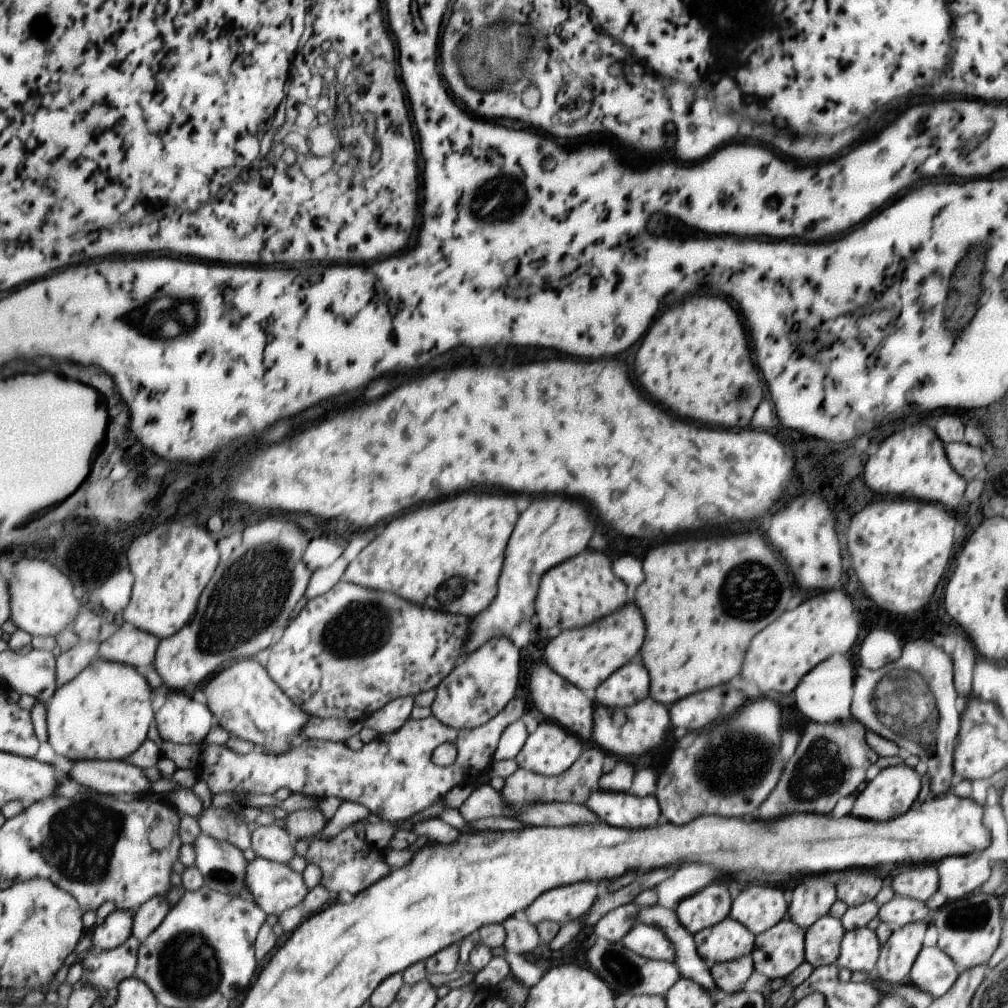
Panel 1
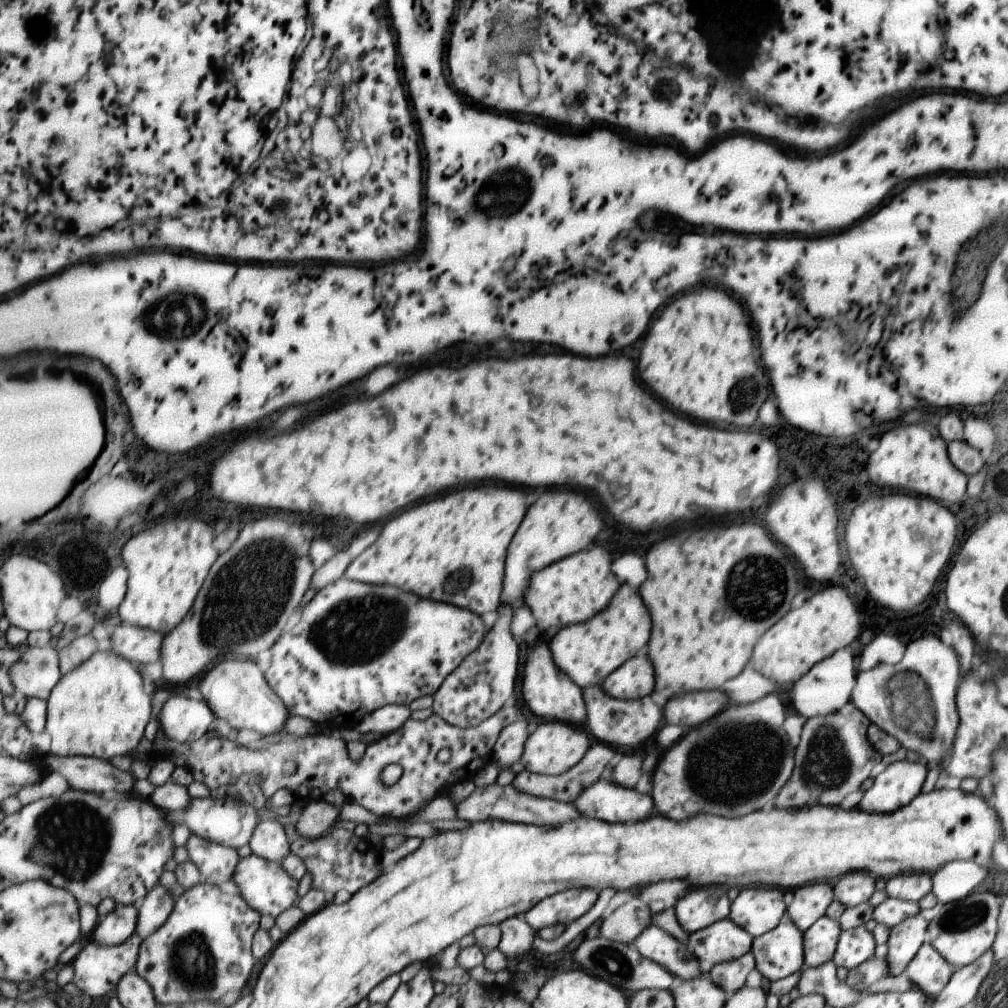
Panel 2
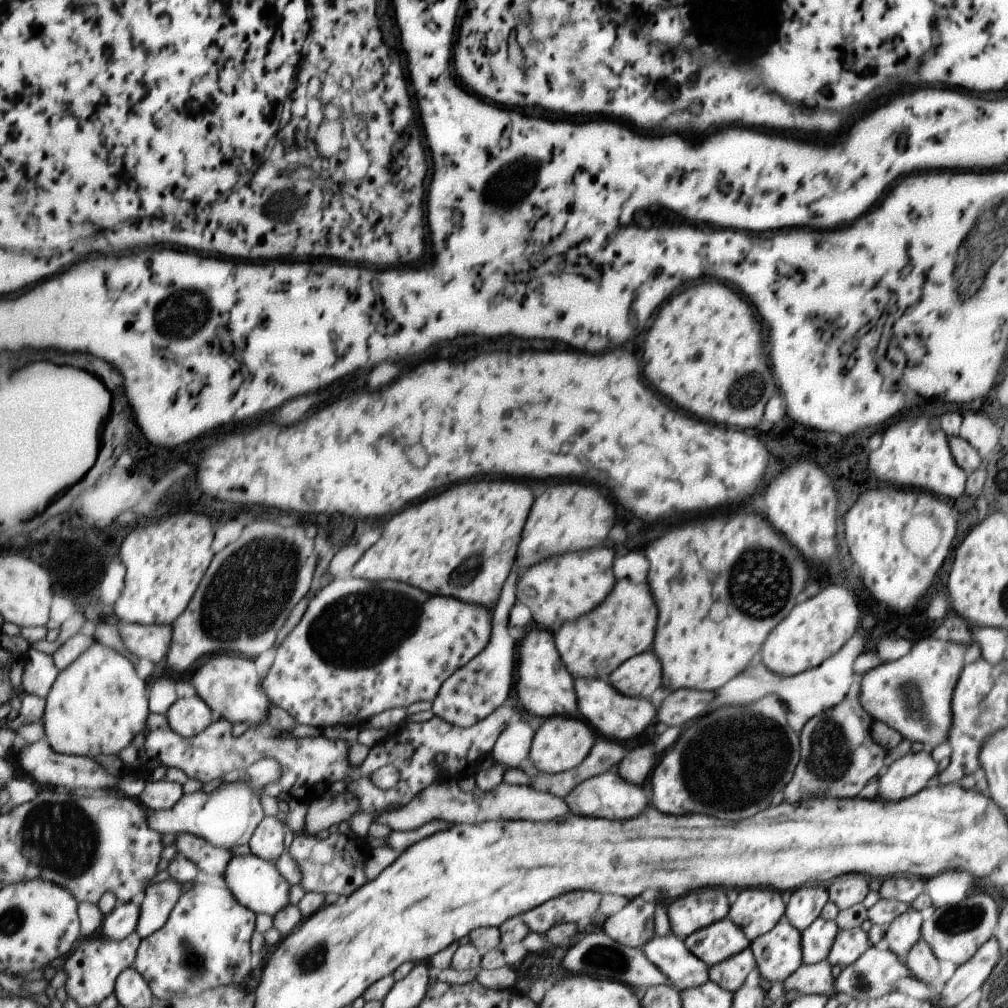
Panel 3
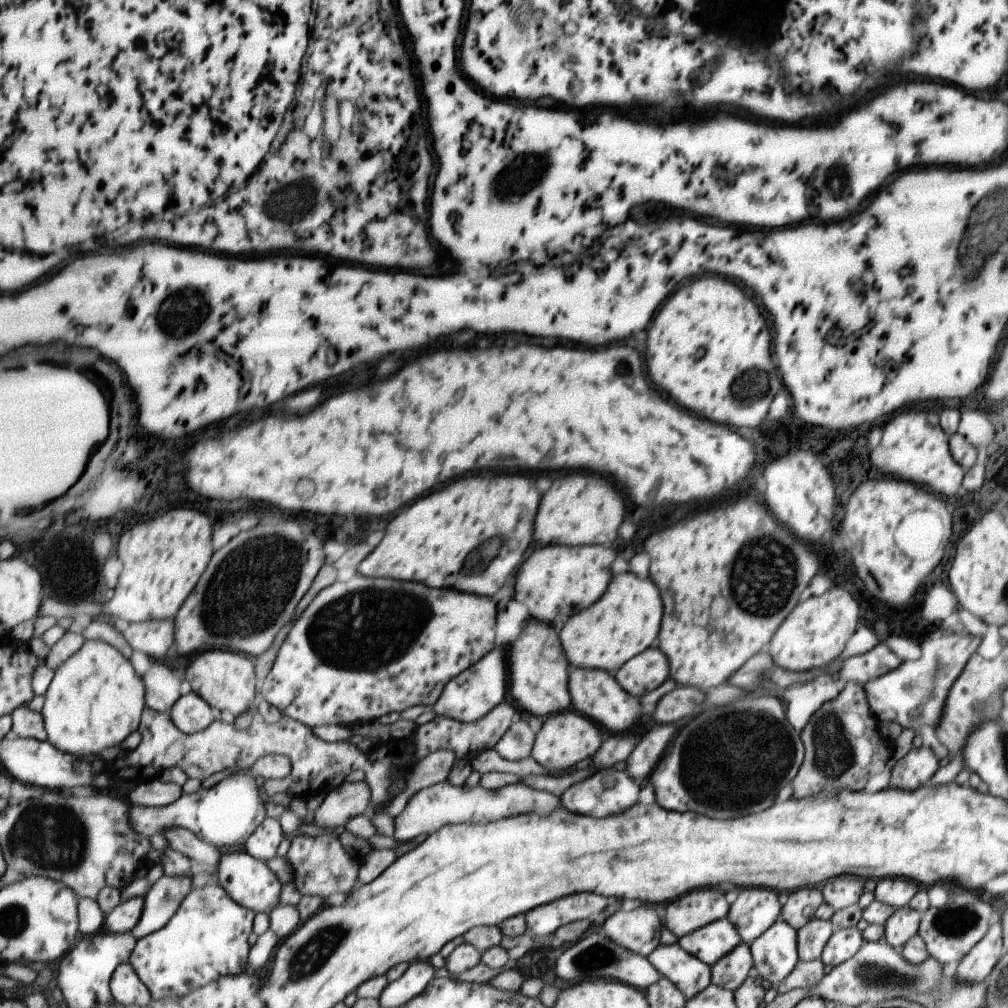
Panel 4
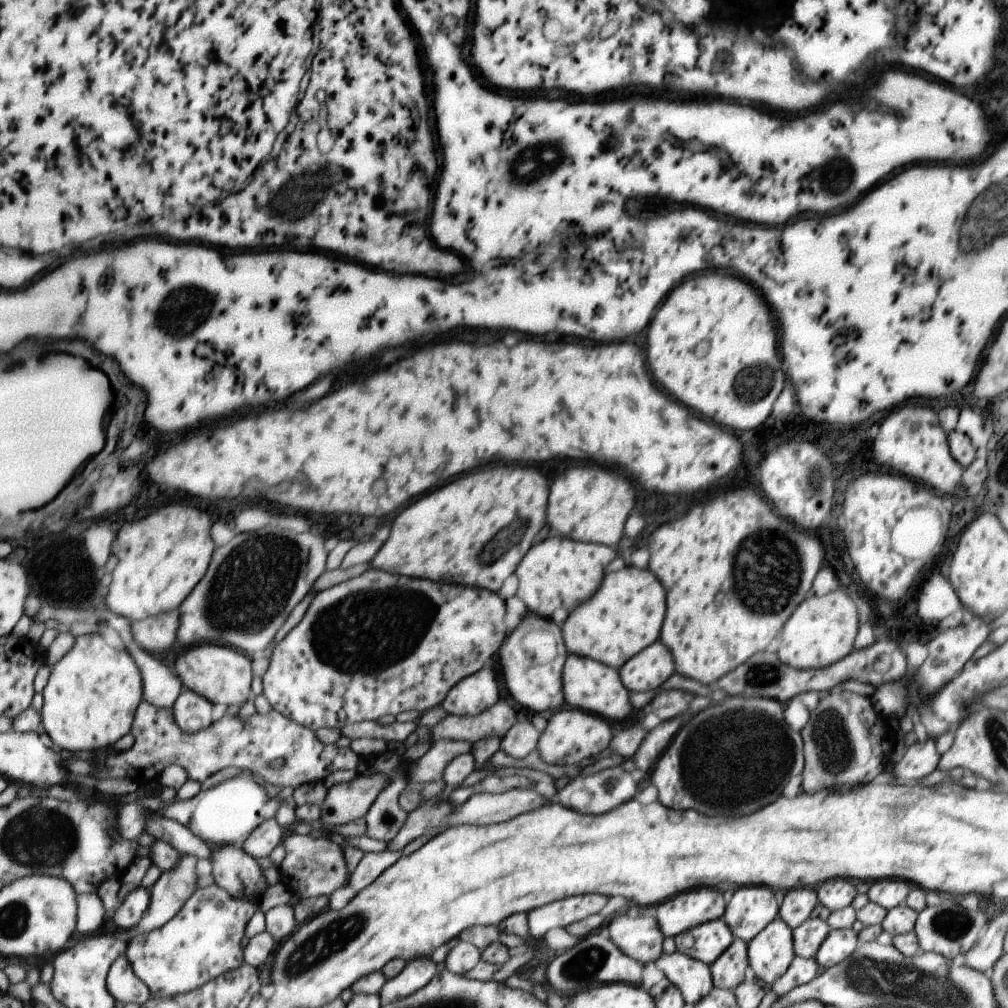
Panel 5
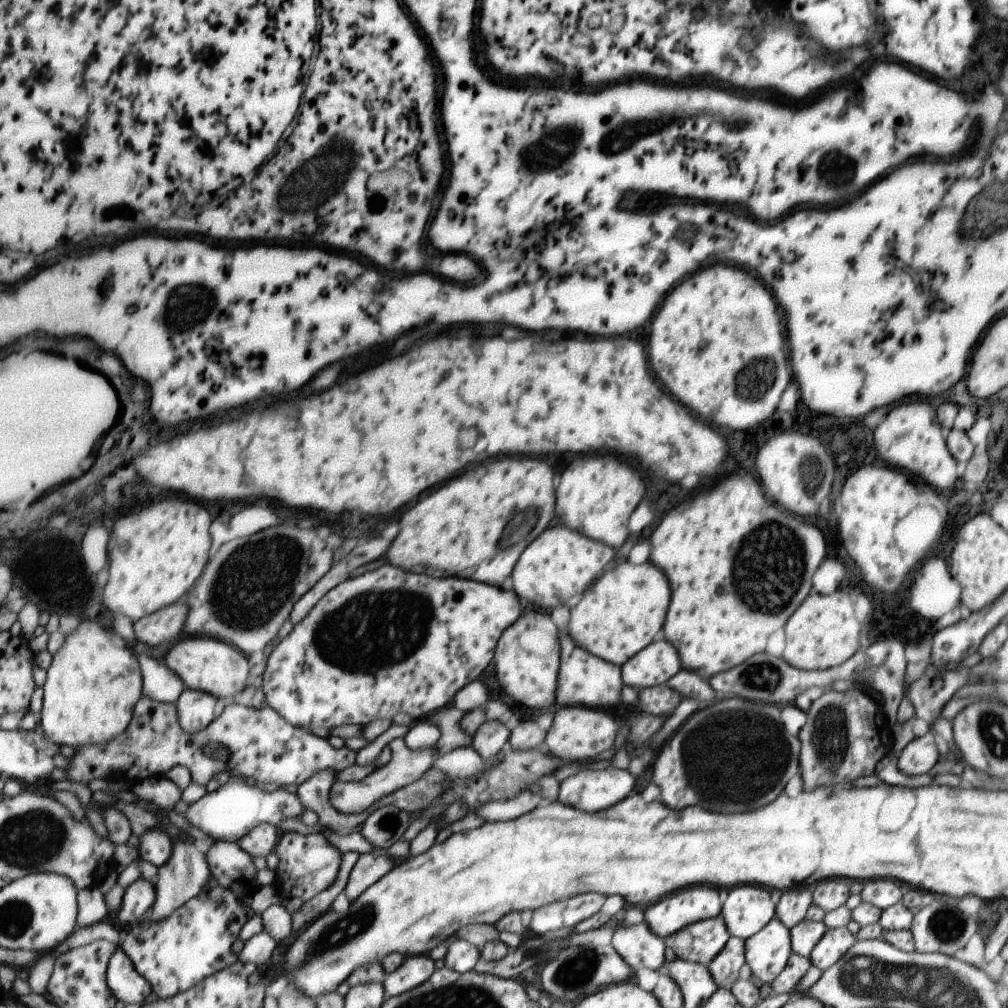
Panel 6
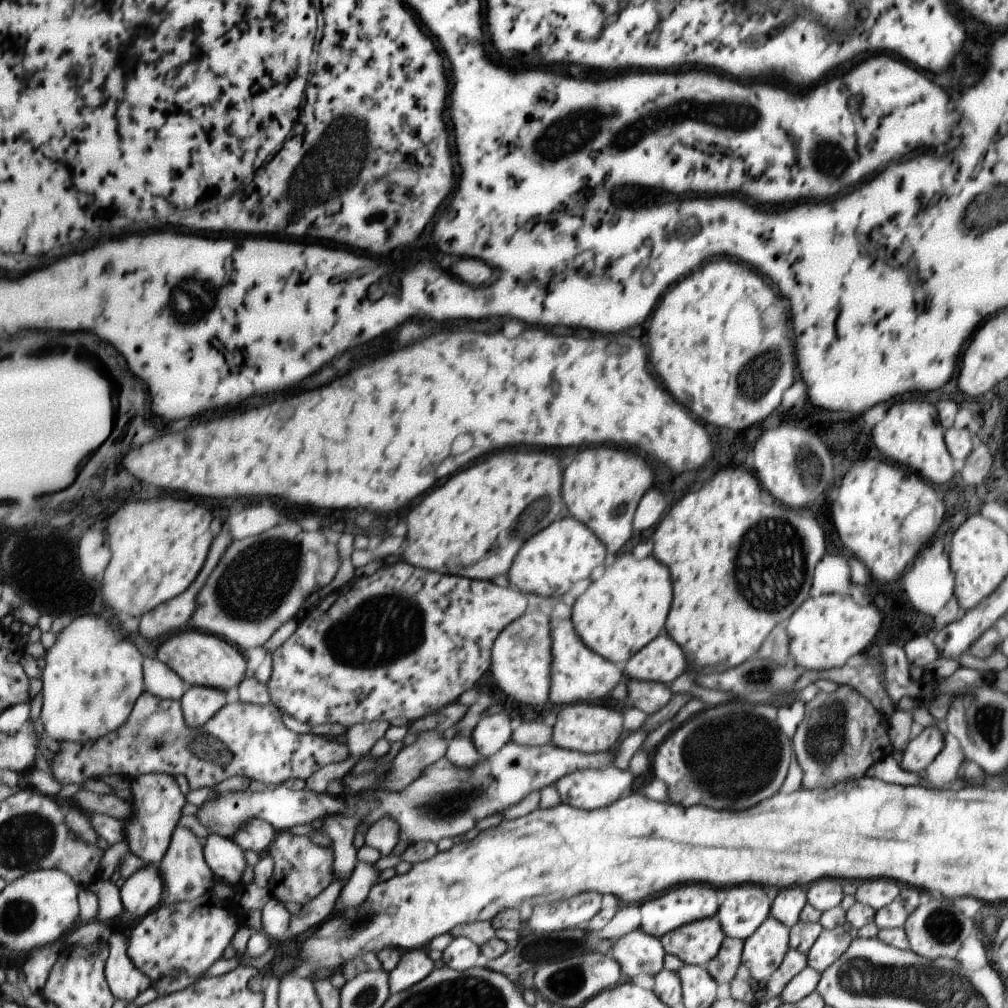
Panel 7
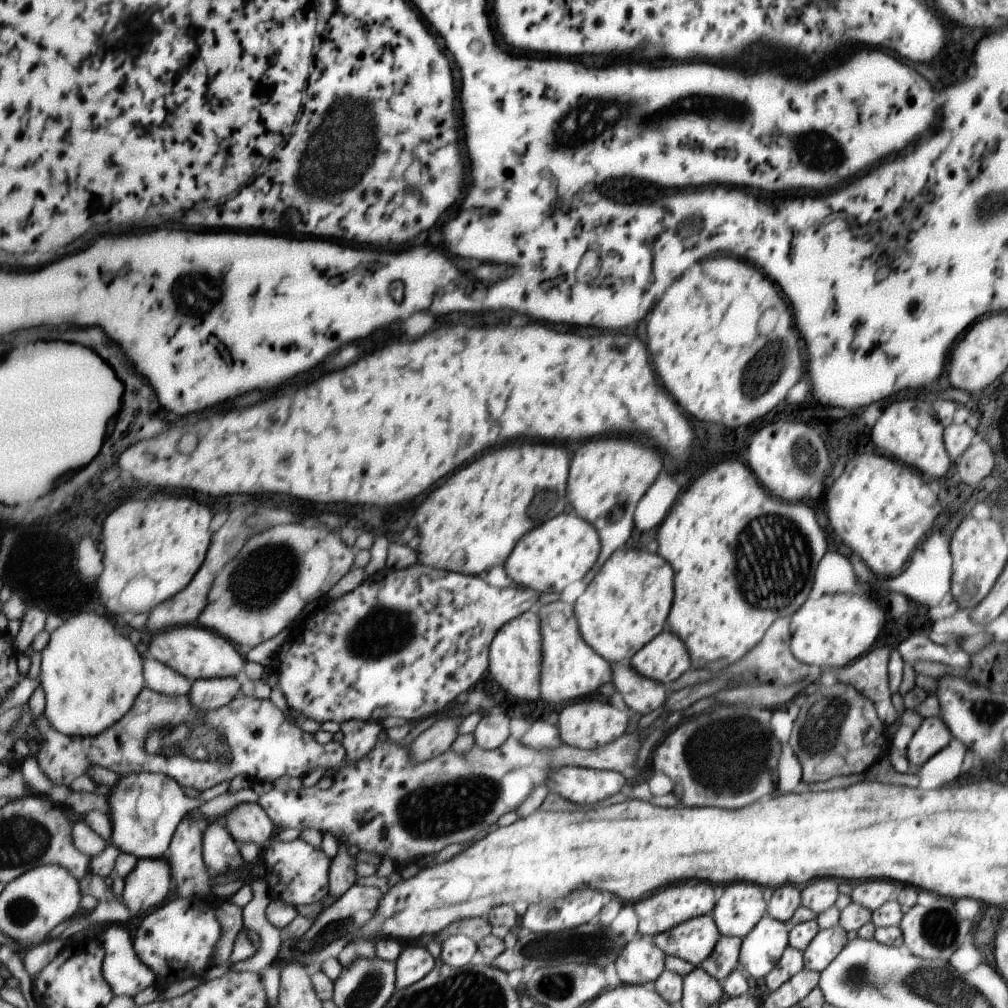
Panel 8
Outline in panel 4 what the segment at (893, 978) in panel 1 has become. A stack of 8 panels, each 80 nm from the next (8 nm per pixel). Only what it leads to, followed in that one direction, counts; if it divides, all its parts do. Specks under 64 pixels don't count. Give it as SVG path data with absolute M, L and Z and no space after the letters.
M908 905L895 909L883 924L884 940L894 949L899 950L910 936L916 934L919 921L919 913Z

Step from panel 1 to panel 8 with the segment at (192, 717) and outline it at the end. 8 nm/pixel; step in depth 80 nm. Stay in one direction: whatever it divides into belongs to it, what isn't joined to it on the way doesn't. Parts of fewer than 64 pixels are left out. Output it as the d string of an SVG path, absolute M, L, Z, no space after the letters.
M236 677L199 679L194 682L189 699L193 706L209 712L228 705L239 690L242 684Z

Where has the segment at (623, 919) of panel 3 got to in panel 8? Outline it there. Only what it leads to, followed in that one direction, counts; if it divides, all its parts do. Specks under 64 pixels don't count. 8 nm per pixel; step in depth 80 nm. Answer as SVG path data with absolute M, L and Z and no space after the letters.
M652 938L631 939L614 962L617 978L623 985L643 985L654 981L664 969L664 955Z

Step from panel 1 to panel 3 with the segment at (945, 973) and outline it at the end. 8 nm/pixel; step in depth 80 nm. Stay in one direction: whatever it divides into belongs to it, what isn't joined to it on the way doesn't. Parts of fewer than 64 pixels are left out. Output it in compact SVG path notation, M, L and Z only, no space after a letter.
M921 938L906 952L904 961L913 978L925 984L933 980L939 972L938 960Z

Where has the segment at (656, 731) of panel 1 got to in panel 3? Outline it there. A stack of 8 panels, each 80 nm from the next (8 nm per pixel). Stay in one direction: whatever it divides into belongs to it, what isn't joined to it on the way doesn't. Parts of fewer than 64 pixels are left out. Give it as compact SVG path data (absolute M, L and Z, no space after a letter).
M573 677L574 690L577 696L577 714L585 718L599 734L611 740L627 742L635 736L639 736L655 718L655 708L649 704L649 700L641 700L641 697L631 698L621 694L611 686L611 683L597 677Z

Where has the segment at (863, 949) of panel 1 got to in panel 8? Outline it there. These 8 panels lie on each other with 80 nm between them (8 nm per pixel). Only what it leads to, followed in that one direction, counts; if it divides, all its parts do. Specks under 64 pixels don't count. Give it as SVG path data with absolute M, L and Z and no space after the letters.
M838 924L828 929L819 929L802 952L804 968L818 973L823 971L846 945L848 940L845 934L846 930Z

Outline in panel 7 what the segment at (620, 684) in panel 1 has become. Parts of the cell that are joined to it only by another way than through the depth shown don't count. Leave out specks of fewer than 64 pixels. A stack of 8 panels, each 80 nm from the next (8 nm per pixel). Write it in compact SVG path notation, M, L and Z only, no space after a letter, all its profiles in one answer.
M660 634L620 667L629 679L669 686L685 672L685 659L678 643L670 635Z

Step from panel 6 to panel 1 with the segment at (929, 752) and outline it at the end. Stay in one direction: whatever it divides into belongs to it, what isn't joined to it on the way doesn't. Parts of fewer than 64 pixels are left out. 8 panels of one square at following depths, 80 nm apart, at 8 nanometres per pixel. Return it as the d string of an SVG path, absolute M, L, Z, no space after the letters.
M893 765L881 769L877 775L868 782L868 785L859 792L855 806L851 810L851 816L867 818L867 820L889 820L893 816L903 814L911 804L917 802L917 793L919 792L920 777L915 774L913 767Z

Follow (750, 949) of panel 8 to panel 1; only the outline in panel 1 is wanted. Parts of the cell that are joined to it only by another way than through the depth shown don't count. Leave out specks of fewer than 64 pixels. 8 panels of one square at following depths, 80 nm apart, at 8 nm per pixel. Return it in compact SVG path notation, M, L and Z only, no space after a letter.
M784 918L765 933L754 935L754 950L749 955L754 958L754 967L759 974L769 980L785 978L805 962L805 930L789 918Z

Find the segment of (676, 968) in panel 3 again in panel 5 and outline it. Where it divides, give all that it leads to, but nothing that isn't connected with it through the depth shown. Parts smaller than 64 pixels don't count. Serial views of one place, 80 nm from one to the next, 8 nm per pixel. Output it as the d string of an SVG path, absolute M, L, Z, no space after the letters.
M675 950L671 954L661 952L653 964L679 990L684 1004L695 1006L695 1002L706 997L713 989L710 966L681 951Z

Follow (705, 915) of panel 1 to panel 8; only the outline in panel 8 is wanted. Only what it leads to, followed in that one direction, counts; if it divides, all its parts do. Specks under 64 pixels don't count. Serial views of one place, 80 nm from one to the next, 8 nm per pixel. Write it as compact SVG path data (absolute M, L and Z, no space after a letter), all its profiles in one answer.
M697 882L695 886L687 886L687 884L665 886L663 890L657 890L655 894L651 894L651 898L643 898L643 902L633 904L637 921L636 932L653 936L664 930L669 930L672 926L687 919L710 914L711 908L714 908L715 897L713 888L709 884L703 884L703 882Z

